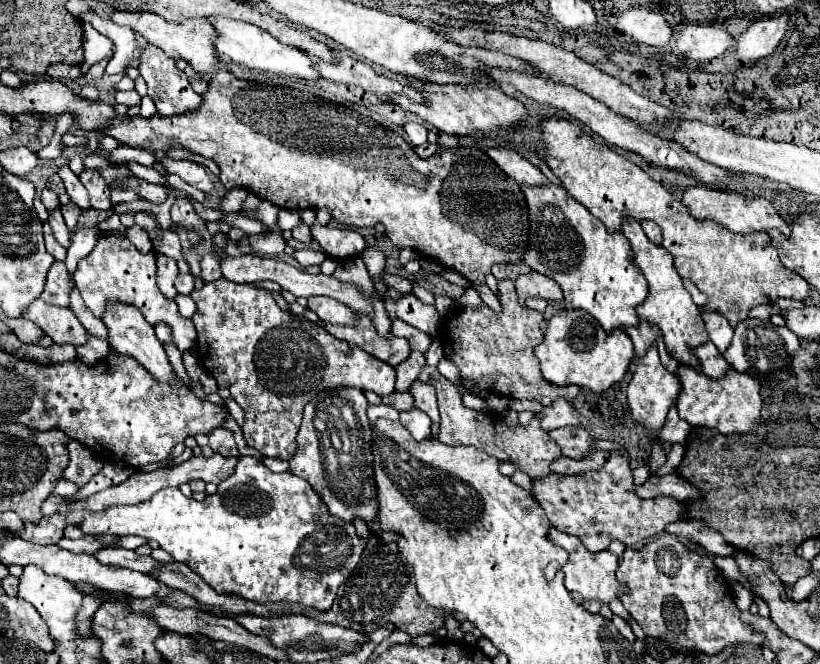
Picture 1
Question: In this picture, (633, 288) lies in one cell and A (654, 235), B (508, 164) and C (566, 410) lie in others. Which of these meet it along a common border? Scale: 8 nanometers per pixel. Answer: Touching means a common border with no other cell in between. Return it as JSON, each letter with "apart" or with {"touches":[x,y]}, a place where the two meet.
{"A":"apart","B":{"touches":[535,185]},"C":"apart"}

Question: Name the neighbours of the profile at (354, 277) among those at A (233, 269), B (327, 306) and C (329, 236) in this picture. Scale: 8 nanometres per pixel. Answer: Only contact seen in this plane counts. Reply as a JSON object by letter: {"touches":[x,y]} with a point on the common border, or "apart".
{"A":{"touches":[353,285]},"B":"apart","C":{"touches":[349,257]}}

